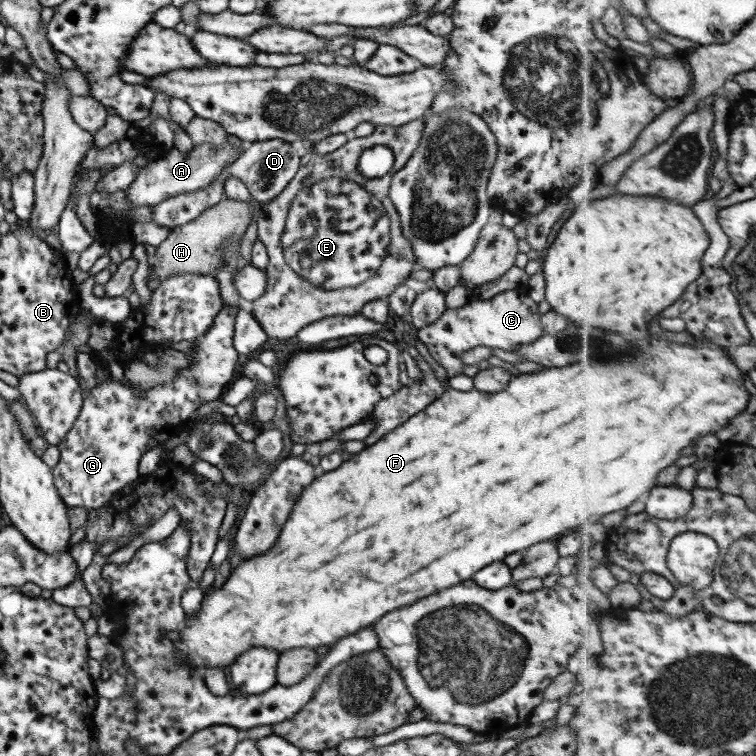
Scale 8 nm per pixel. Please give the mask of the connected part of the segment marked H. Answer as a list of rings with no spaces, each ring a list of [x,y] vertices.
[[[220,200],[217,204],[208,206],[197,218],[171,230],[166,238],[155,248],[154,257],[158,260],[158,265],[150,266],[147,270],[155,274],[162,282],[167,275],[173,274],[198,274],[211,275],[219,267],[223,267],[221,262],[221,243],[227,237],[233,237],[233,241],[241,242],[241,236],[254,218],[254,202],[239,202],[239,200]]]

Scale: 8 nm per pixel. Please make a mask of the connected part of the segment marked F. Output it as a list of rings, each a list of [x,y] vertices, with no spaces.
[[[647,338],[639,342],[639,352],[635,356],[627,356],[607,364],[593,360],[561,368],[547,367],[535,372],[521,373],[511,376],[506,388],[499,392],[489,393],[473,388],[463,392],[451,387],[448,390],[445,388],[445,392],[423,410],[386,432],[373,444],[351,454],[337,468],[313,477],[313,481],[301,489],[301,495],[295,499],[285,524],[281,526],[281,534],[277,536],[275,546],[271,546],[263,554],[239,562],[219,587],[211,586],[204,593],[201,605],[197,613],[193,613],[193,617],[184,615],[177,634],[181,636],[181,654],[185,662],[199,672],[209,666],[227,673],[233,660],[251,648],[269,648],[279,654],[289,648],[332,646],[334,642],[357,632],[359,628],[373,626],[385,612],[409,606],[419,598],[449,588],[457,582],[457,578],[459,582],[463,582],[471,578],[475,570],[491,562],[503,560],[507,554],[529,548],[529,544],[541,540],[555,540],[563,533],[578,529],[599,531],[603,516],[629,508],[631,502],[639,500],[647,492],[649,494],[655,488],[661,471],[673,466],[675,460],[681,456],[683,448],[693,446],[694,441],[701,435],[717,435],[721,428],[727,428],[747,408],[750,394],[743,384],[743,375],[746,373],[728,356],[726,348],[708,342],[709,340],[697,341],[696,344],[680,344],[667,342],[665,339]]]

